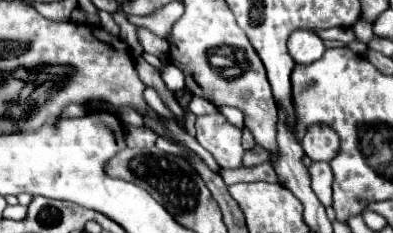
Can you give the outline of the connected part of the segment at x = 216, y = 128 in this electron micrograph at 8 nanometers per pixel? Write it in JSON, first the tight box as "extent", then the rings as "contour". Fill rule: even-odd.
{"extent":[197,114,243,168],"contour":[[[223,114],[197,118],[197,142],[213,154],[221,168],[239,168],[243,158],[241,130],[235,128]]]}

